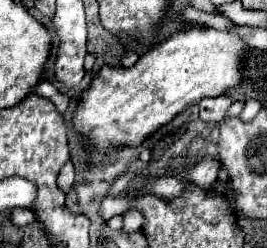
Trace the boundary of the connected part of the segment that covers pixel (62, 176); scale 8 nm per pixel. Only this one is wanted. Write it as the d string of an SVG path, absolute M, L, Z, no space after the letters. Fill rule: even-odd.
M65 163L61 173L59 173L59 187L67 193L71 189L71 185L75 183L75 169L73 169L73 163Z

